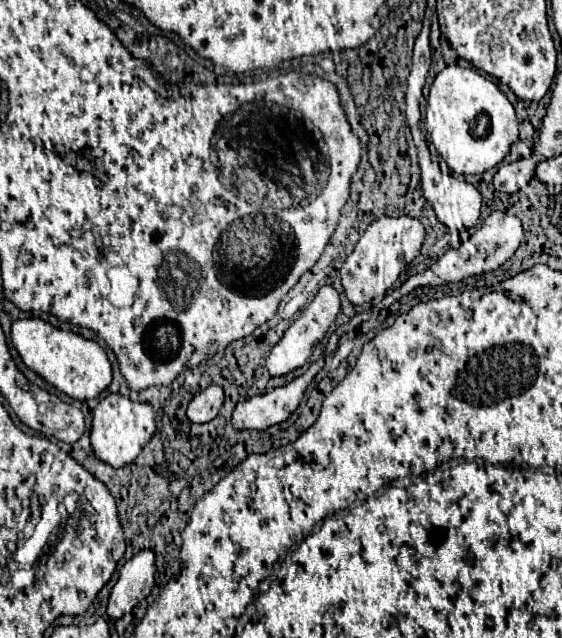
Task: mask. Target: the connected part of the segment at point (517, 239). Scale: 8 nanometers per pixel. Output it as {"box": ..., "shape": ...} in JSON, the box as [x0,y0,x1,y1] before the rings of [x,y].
{"box":[384,211,524,309],"shape":[[[502,211],[490,213],[490,215],[484,219],[484,225],[482,225],[474,235],[470,235],[468,243],[462,245],[462,247],[460,247],[460,231],[450,231],[450,229],[448,229],[448,233],[450,235],[450,251],[444,253],[444,255],[442,255],[432,267],[428,267],[422,275],[411,276],[401,287],[387,293],[384,298],[384,309],[389,308],[394,302],[419,287],[458,283],[458,281],[462,281],[462,279],[466,279],[466,277],[470,277],[470,275],[482,275],[482,273],[488,273],[488,271],[498,269],[506,259],[510,259],[510,257],[516,253],[516,249],[518,249],[520,243],[522,243],[522,235],[524,235],[524,233],[522,233],[520,219],[514,217],[514,215],[502,213]]]}

